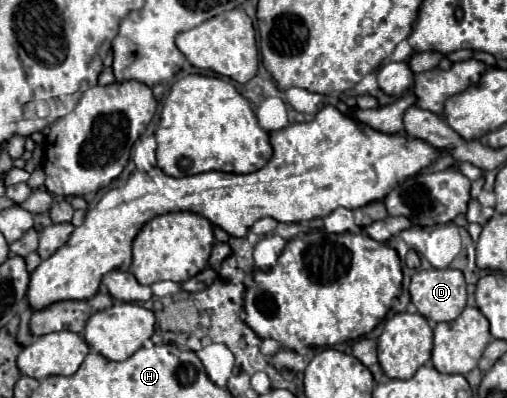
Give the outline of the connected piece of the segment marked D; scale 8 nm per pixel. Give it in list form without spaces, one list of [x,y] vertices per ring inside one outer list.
[[[451,268],[417,272],[411,278],[409,292],[419,314],[435,324],[455,320],[467,304],[463,274]]]

